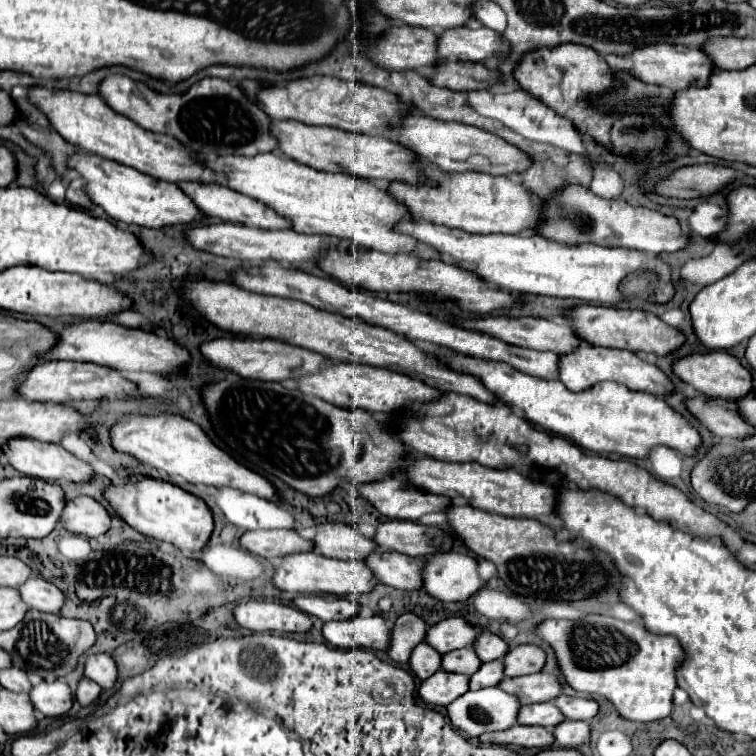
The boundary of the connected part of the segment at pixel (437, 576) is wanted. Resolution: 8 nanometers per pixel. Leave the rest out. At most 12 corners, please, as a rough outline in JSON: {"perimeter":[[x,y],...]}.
{"perimeter":[[426,557],[422,589],[438,601],[466,601],[484,587],[476,559]]}

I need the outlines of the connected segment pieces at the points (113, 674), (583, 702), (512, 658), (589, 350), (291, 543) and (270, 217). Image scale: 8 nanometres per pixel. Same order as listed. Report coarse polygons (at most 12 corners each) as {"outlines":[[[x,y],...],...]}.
{"outlines":[[[110,655],[86,657],[84,675],[112,689],[118,671]],[[560,695],[554,701],[566,719],[590,721],[598,703]],[[518,645],[504,655],[504,675],[538,673],[546,653]],[[580,343],[560,357],[572,391],[616,381],[666,395],[670,379],[632,351]],[[256,529],[240,547],[264,559],[310,551],[292,529]],[[176,183],[208,217],[290,227],[260,201],[218,183]]]}

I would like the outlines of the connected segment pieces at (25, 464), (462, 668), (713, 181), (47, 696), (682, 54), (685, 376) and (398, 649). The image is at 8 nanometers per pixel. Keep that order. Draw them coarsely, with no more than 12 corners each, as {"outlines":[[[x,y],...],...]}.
{"outlines":[[[16,437],[2,453],[44,481],[88,481],[94,469],[56,443]],[[472,647],[442,655],[442,669],[472,675],[480,659]],[[686,165],[660,179],[652,193],[706,197],[734,179],[724,165]],[[62,681],[30,689],[32,705],[46,717],[72,707],[72,691]],[[644,45],[626,55],[634,79],[684,89],[712,71],[698,47]],[[726,351],[672,363],[684,383],[708,397],[752,391],[752,375]],[[414,613],[400,615],[390,629],[386,653],[406,663],[424,641],[428,625]]]}

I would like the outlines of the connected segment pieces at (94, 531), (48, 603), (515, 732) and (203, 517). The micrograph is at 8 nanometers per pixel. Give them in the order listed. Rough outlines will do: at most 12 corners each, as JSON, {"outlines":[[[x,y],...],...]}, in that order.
{"outlines":[[[92,497],[66,501],[60,523],[70,533],[98,537],[110,515]],[[38,577],[24,581],[18,591],[28,607],[58,613],[64,593]],[[512,725],[512,729],[482,733],[480,743],[550,747],[546,727]],[[162,479],[110,483],[114,513],[182,553],[214,529],[202,499]]]}

